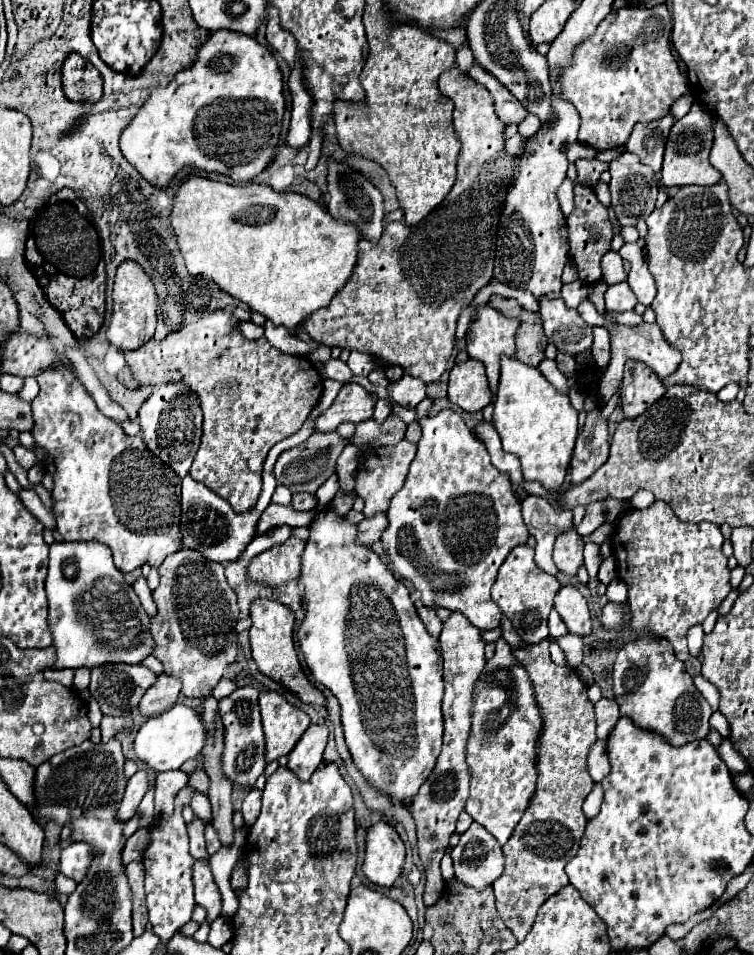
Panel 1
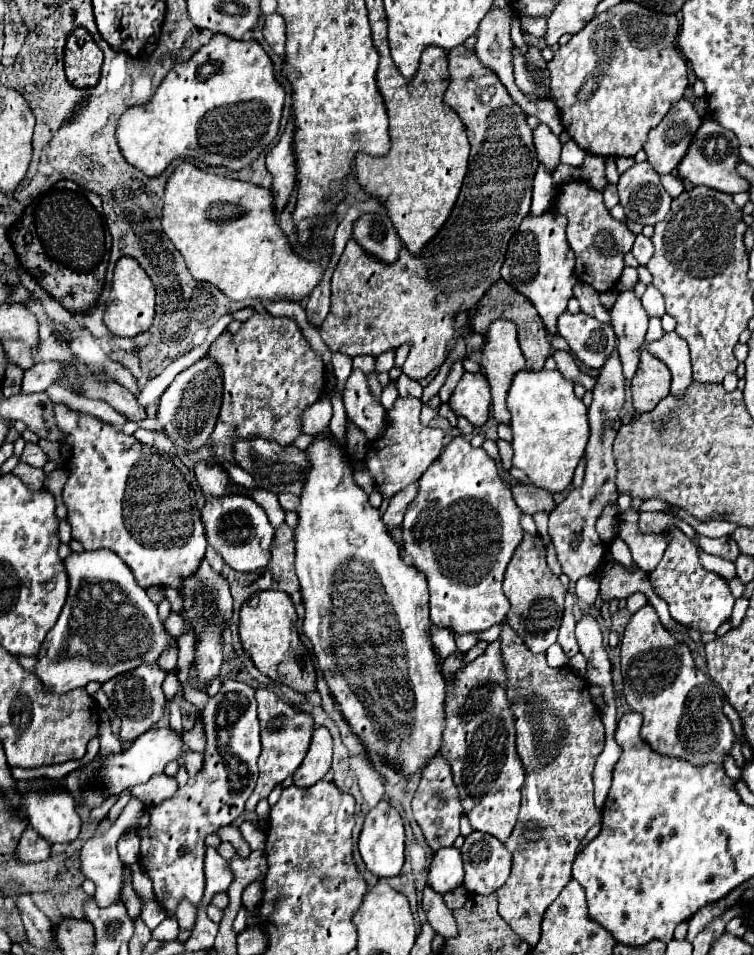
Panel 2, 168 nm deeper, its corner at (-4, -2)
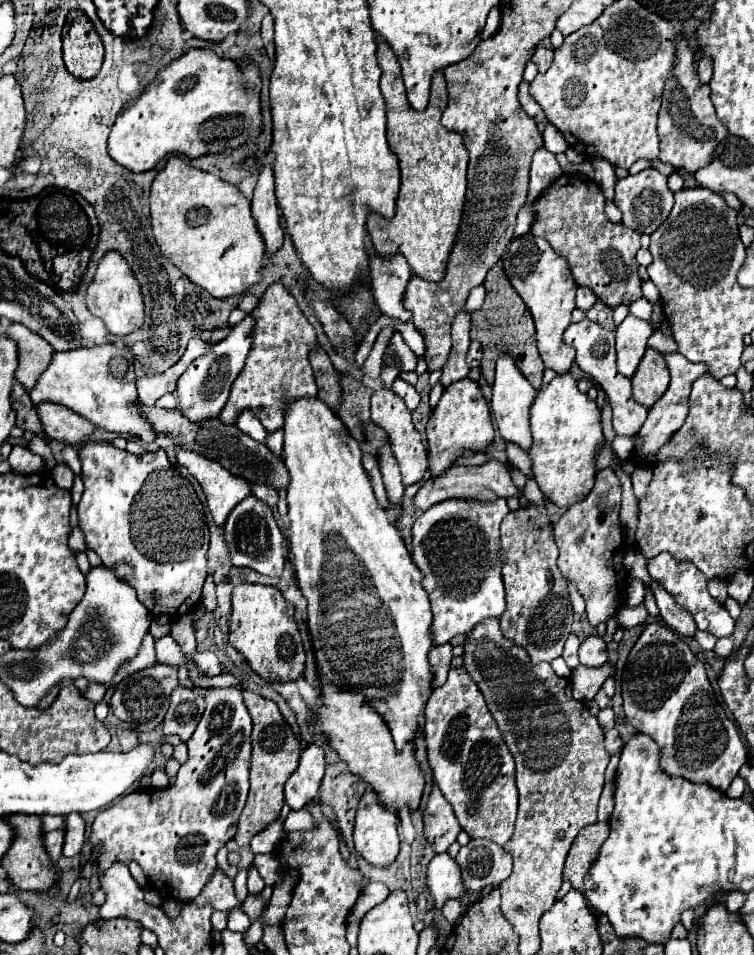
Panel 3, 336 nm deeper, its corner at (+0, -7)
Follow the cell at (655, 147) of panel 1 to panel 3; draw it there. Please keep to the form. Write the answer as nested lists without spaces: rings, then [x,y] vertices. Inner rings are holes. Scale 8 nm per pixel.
[[[678,34],[678,62],[674,78],[664,86],[662,110],[658,114],[658,138],[660,138],[660,160],[674,166],[676,170],[696,172],[710,164],[714,148],[724,140],[728,130],[716,118],[710,102],[710,88],[702,86],[694,68],[694,48]]]

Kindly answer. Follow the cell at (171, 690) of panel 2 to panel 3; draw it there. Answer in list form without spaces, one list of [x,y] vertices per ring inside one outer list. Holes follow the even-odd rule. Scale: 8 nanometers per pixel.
[[[176,688],[170,694],[170,708],[164,718],[164,734],[178,734],[184,742],[194,734],[206,704],[188,688]]]

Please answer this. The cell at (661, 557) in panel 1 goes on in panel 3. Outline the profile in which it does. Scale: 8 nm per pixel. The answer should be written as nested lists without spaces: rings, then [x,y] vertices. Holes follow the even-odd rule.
[[[662,552],[662,554],[654,556],[652,560],[648,560],[648,572],[654,580],[658,580],[664,586],[664,590],[668,594],[674,594],[674,600],[680,608],[686,608],[694,616],[694,622],[696,622],[698,630],[710,632],[716,638],[730,636],[734,632],[734,618],[728,614],[724,604],[720,604],[718,600],[714,600],[708,594],[706,576],[702,576],[702,572],[698,572],[698,568],[694,564],[684,562],[684,560],[674,560],[670,556],[670,552]]]

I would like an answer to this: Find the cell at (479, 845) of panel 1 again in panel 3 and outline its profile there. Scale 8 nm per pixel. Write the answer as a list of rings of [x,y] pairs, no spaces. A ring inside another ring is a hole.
[[[476,838],[462,846],[456,862],[462,870],[464,886],[472,896],[484,886],[498,886],[512,872],[512,856],[486,838]]]

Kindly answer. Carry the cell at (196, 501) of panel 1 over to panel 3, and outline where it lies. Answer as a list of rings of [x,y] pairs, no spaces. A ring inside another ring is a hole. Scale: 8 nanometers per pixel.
[[[248,496],[242,500],[226,518],[224,524],[224,540],[230,550],[230,562],[234,566],[246,566],[260,574],[268,576],[280,576],[284,570],[284,552],[282,552],[282,532],[276,526],[276,520],[270,512],[272,508],[266,506],[262,500]]]

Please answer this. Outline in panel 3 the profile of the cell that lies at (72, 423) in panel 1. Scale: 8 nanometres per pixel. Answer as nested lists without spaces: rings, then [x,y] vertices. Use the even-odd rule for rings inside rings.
[[[86,440],[78,450],[82,462],[84,494],[78,504],[78,526],[84,532],[86,546],[92,548],[106,566],[116,568],[138,592],[142,604],[154,614],[170,614],[172,618],[186,614],[200,604],[202,584],[206,578],[206,550],[208,526],[204,520],[204,506],[198,500],[192,484],[172,466],[164,450],[146,452],[142,456],[118,450],[110,442]]]

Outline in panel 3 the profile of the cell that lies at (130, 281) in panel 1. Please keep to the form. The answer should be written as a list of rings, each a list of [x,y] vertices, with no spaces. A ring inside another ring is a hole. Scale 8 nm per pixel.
[[[108,252],[96,270],[96,276],[86,292],[86,306],[88,310],[98,316],[106,330],[114,336],[128,336],[144,324],[144,300],[138,280],[134,278],[128,262],[118,252]]]

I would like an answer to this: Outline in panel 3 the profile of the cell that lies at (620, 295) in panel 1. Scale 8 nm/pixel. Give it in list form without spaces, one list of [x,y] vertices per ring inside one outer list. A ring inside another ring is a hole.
[[[628,314],[616,328],[618,370],[628,378],[632,378],[632,374],[636,372],[646,350],[646,340],[652,334],[652,330],[654,328],[646,320],[640,320],[632,314]]]

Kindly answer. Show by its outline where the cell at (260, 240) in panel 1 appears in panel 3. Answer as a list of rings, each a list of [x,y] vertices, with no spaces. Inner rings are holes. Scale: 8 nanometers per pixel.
[[[172,156],[166,162],[166,168],[158,172],[158,176],[152,182],[150,218],[152,218],[154,238],[162,254],[168,260],[172,258],[172,262],[190,278],[190,282],[208,290],[212,296],[216,298],[242,296],[248,292],[248,288],[252,288],[262,280],[266,246],[262,234],[258,232],[256,220],[250,212],[250,202],[234,184],[228,184],[218,176],[202,172],[186,164],[182,158]]]

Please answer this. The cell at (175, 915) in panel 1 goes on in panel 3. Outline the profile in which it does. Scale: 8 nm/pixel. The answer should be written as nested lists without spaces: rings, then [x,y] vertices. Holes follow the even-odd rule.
[[[194,688],[204,702],[206,710],[204,716],[192,734],[188,744],[188,762],[180,766],[176,774],[176,782],[164,790],[136,790],[120,798],[114,806],[102,810],[92,826],[90,842],[96,846],[98,842],[104,844],[102,854],[98,856],[98,868],[104,870],[114,862],[129,865],[135,861],[142,866],[148,882],[168,898],[176,898],[182,902],[192,902],[200,890],[204,888],[206,880],[216,868],[216,852],[224,846],[236,832],[238,816],[246,804],[248,788],[250,788],[250,748],[252,748],[252,720],[246,712],[242,700],[242,688]]]

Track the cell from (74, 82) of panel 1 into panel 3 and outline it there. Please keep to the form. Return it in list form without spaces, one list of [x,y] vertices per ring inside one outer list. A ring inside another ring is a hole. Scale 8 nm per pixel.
[[[72,12],[62,28],[64,64],[68,72],[80,80],[90,80],[98,74],[104,58],[104,46],[92,22],[82,12]]]

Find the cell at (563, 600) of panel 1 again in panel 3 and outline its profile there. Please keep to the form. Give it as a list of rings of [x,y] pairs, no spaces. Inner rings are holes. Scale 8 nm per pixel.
[[[588,636],[586,640],[582,640],[578,648],[578,656],[580,656],[580,664],[584,666],[590,666],[590,668],[602,666],[608,660],[606,642],[600,636]]]

